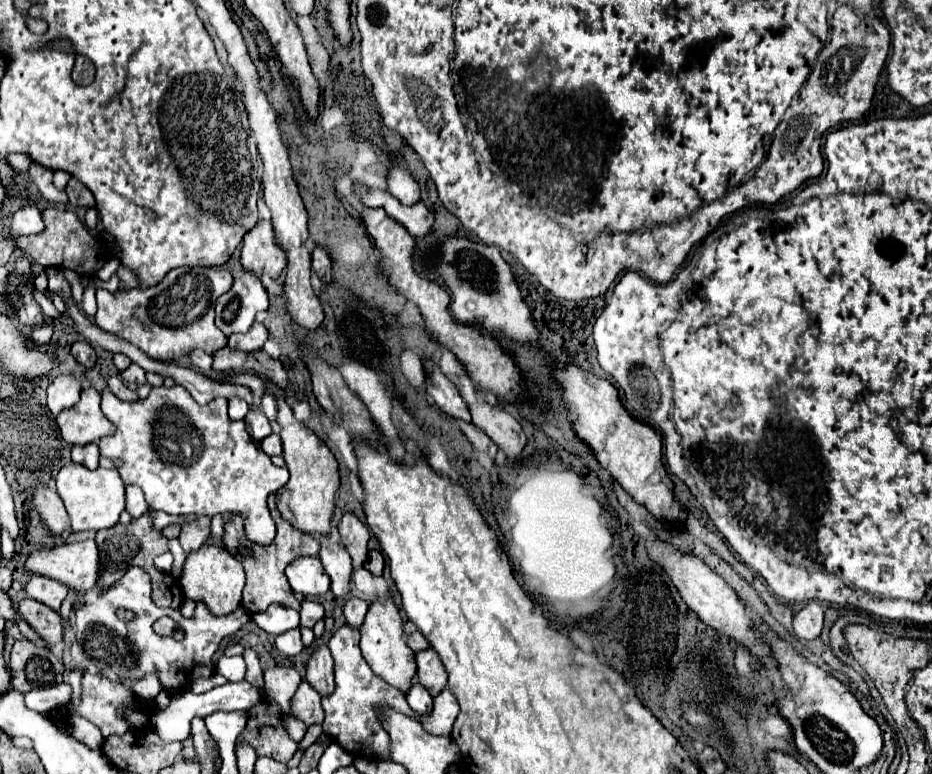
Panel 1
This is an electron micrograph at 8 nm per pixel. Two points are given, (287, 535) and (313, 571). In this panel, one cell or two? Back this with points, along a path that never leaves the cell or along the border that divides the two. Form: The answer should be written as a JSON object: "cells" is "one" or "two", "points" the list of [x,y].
{"cells":"two","points":[[294,592],[285,574],[287,566],[292,561],[295,561],[296,559],[299,559],[303,556],[318,556]]}

